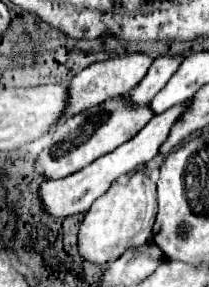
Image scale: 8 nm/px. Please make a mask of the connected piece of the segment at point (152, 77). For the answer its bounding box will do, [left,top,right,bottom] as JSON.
[129,57,183,105]

